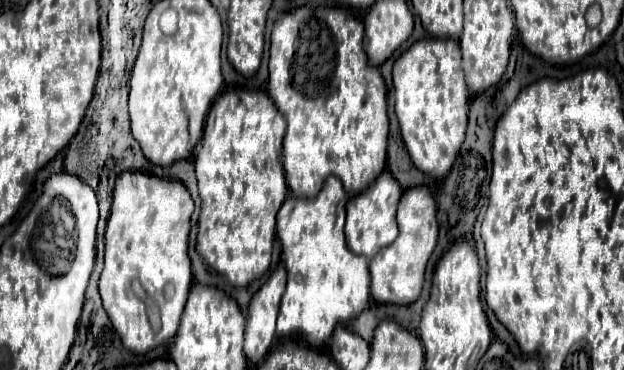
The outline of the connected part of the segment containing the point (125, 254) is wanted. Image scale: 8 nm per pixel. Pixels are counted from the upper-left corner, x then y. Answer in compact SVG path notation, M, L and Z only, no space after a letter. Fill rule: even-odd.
M125 172L115 182L113 206L105 234L105 266L99 278L99 290L103 298L103 308L129 352L145 354L173 338L179 328L179 318L183 314L183 306L187 302L187 294L193 282L189 258L191 214L193 198L181 180L159 178L143 172ZM135 280L139 280L145 298L141 298L141 294L133 290Z

